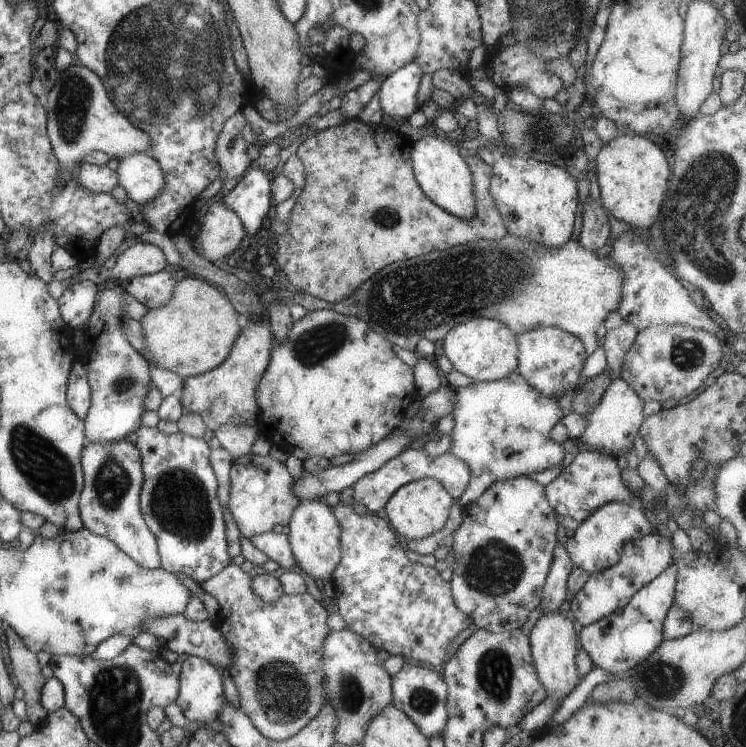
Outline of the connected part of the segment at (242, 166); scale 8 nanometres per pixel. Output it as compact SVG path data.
M244 105L230 114L221 125L219 134L214 142L214 155L219 163L222 177L237 178L253 165L254 162L247 155L247 138L241 135L242 128L247 126L243 117Z

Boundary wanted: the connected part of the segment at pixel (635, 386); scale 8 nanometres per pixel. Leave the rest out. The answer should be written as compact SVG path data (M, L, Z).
M649 325L637 331L633 344L624 354L618 372L643 402L681 400L703 384L722 359L721 342L715 335L687 325Z

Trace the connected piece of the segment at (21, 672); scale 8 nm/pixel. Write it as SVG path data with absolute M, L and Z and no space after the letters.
M6 625L3 627L8 646L11 674L17 680L17 686L24 690L22 699L25 701L25 716L34 727L43 722L48 713L40 703L40 690L44 683L40 673L40 665L35 658L35 653L29 650L23 641L14 633L14 630Z

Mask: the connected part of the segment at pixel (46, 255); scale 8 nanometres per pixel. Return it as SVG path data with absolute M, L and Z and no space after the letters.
M39 227L34 238L31 239L27 260L34 275L45 284L53 280L54 270L50 263L50 256L54 248L54 236L50 229Z

